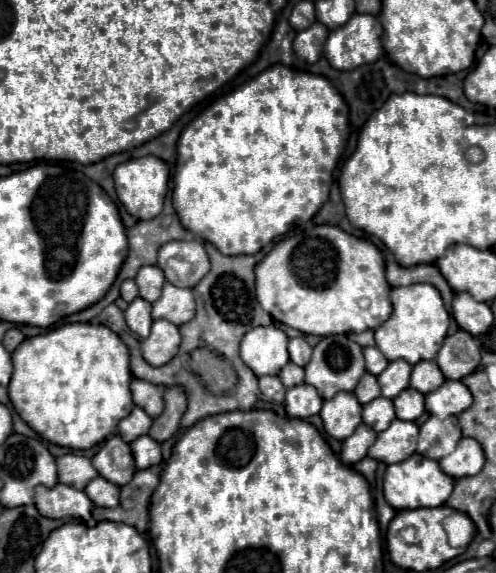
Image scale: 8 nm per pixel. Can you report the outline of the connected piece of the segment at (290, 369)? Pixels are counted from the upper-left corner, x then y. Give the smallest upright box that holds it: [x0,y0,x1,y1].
[278,362,304,388]

